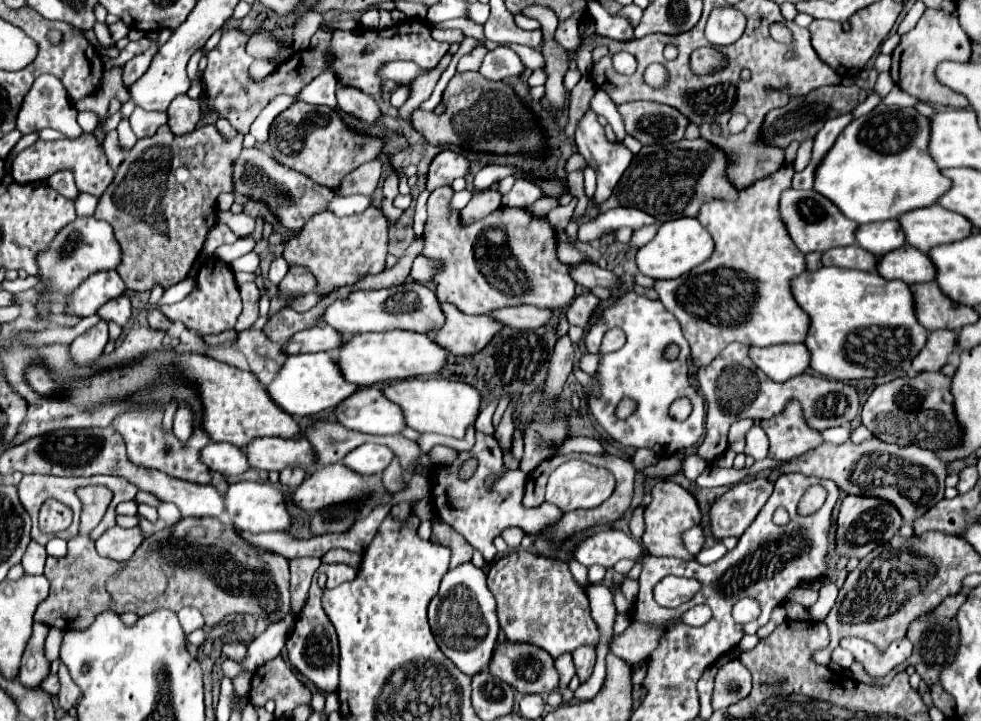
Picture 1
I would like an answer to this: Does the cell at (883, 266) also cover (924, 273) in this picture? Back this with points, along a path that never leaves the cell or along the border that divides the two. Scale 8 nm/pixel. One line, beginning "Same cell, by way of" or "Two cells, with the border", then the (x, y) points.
Same cell, by way of (898, 258)

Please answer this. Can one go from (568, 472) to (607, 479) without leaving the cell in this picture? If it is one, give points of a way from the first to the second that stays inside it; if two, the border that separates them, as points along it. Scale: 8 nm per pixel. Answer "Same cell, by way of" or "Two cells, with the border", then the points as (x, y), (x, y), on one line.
Same cell, by way of (587, 473)

